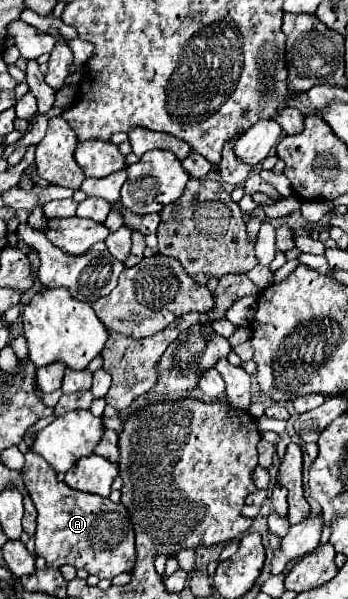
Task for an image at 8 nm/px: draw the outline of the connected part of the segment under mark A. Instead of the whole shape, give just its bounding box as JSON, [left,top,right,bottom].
[23,452,135,580]

